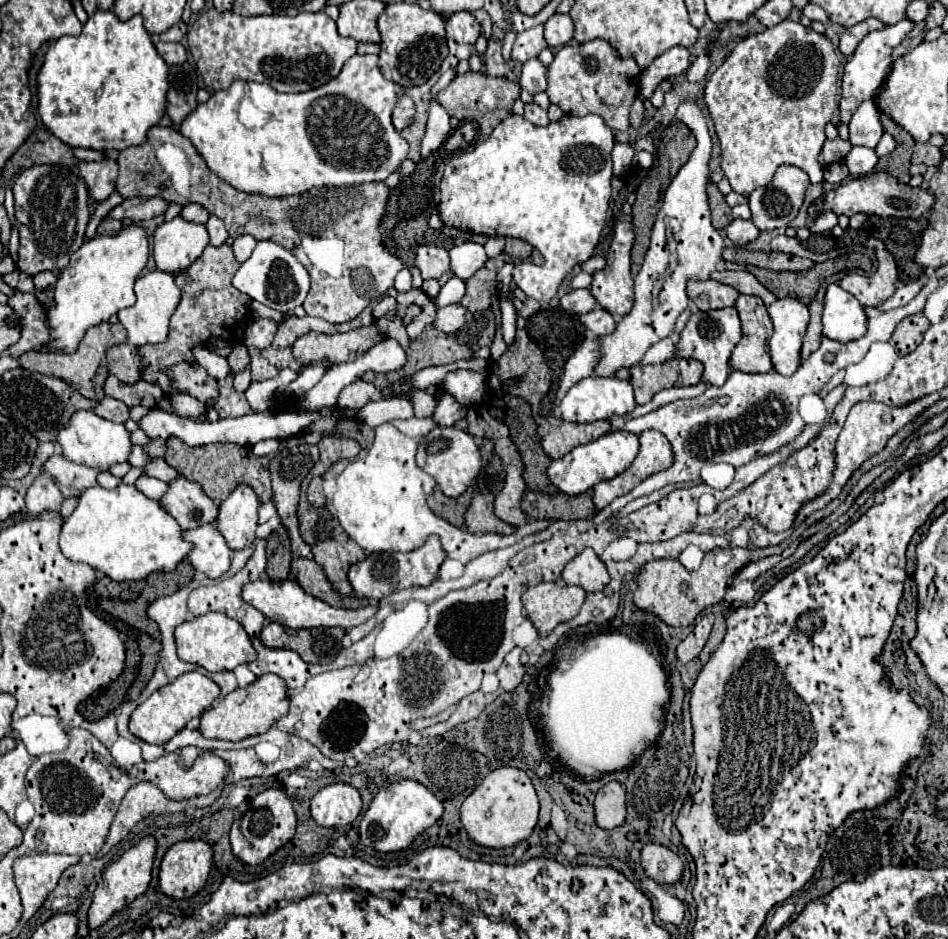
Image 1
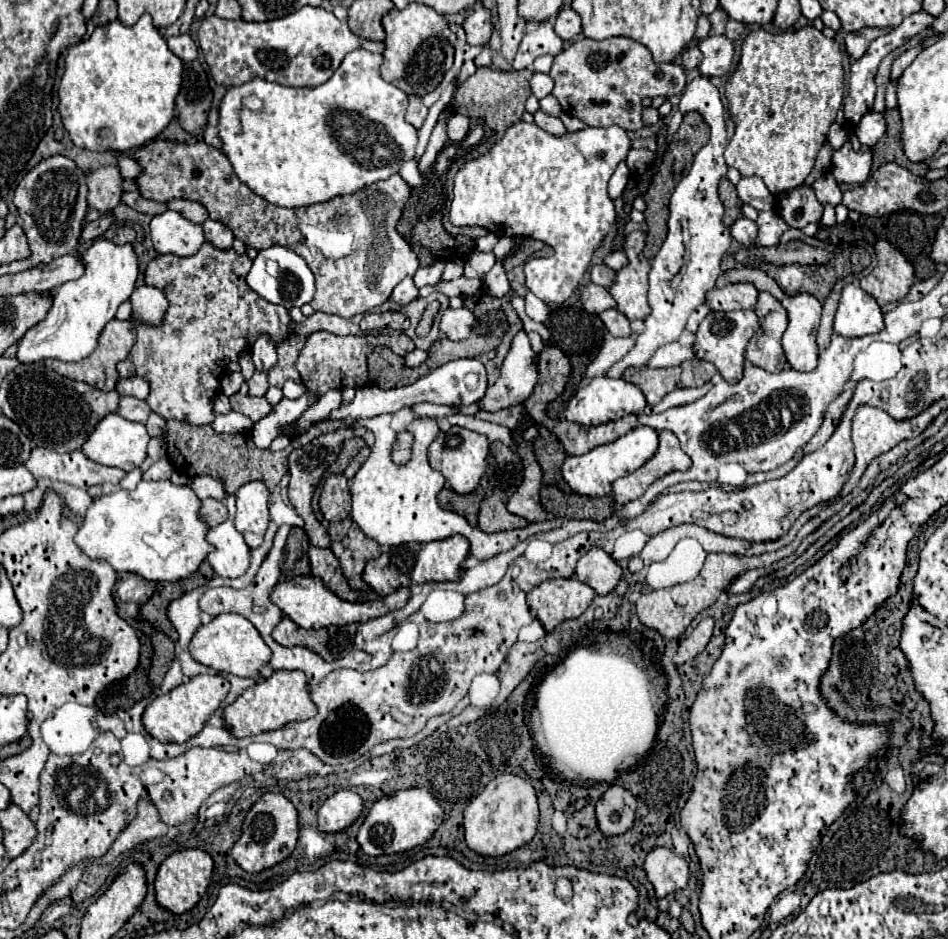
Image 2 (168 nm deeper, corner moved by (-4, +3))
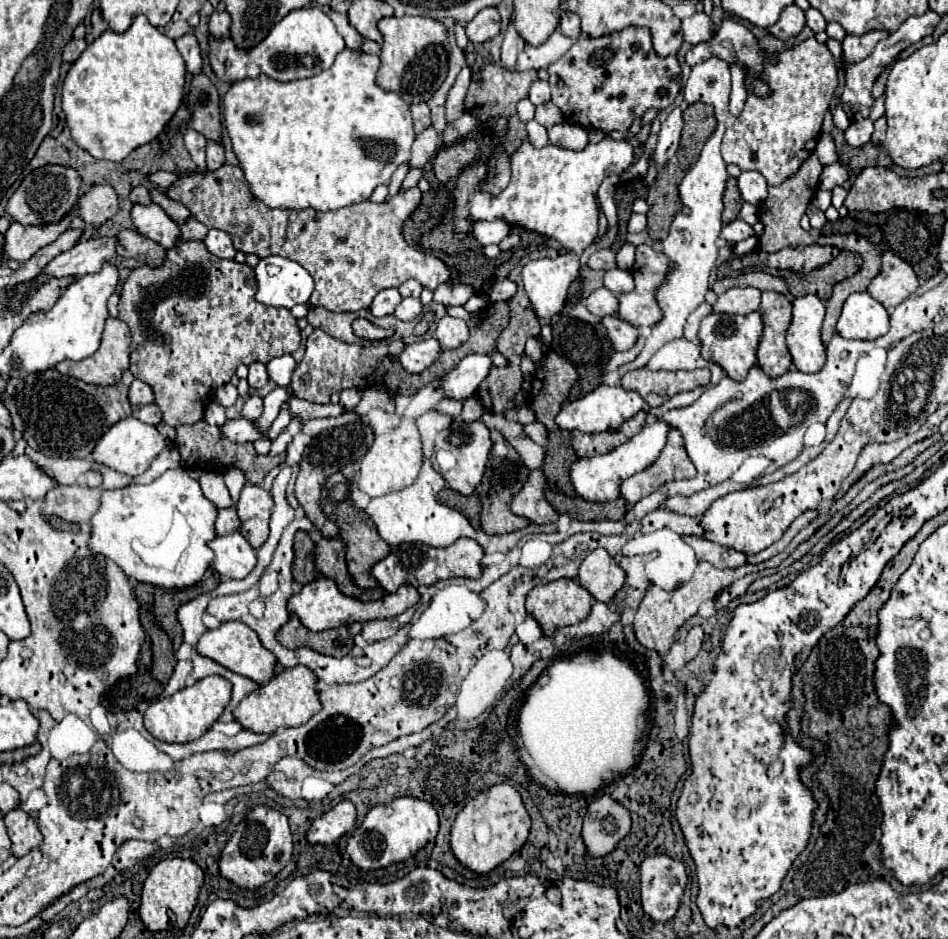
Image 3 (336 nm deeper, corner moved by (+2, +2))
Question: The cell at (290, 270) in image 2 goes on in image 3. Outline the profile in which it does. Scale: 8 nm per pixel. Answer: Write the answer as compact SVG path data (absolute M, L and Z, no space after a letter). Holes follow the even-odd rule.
M271 255L255 267L259 283L257 301L269 307L291 309L297 303L307 303L313 293L313 277L295 261Z

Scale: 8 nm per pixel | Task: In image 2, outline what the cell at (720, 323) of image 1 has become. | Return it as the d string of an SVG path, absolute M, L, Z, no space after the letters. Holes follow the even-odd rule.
M733 310L733 312L711 312L705 316L705 320L699 324L697 330L697 338L693 344L693 352L695 356L699 356L701 360L709 360L711 364L715 364L715 368L719 370L719 374L727 380L727 382L737 382L743 376L743 362L745 362L745 346L751 340L751 336L757 332L759 322L753 310Z

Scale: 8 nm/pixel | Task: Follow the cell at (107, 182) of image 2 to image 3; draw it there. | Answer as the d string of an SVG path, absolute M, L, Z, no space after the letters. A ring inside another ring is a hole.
M93 185L79 197L79 217L89 225L103 225L117 209L117 195L111 185Z

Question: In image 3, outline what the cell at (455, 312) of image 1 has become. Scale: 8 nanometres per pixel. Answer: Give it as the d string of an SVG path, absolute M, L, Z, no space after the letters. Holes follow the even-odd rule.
M445 315L445 317L437 323L435 337L439 339L439 343L441 343L443 349L457 349L457 347L461 347L461 345L467 341L467 337L469 337L469 327L467 327L467 323L465 323L463 319Z

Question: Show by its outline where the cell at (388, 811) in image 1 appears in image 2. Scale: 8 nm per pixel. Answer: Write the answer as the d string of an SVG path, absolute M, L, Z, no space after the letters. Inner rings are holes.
M419 786L405 788L391 796L383 796L373 804L365 822L359 828L357 842L363 848L363 852L369 856L397 854L427 842L433 836L433 832L441 826L441 822L443 822L443 808L429 790Z

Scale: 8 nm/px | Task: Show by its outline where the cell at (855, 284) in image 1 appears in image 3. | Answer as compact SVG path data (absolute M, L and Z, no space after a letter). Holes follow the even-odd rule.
M885 251L883 253L883 269L871 281L869 295L877 299L883 307L897 307L901 301L911 297L919 287L919 277L913 267L905 263L901 257Z

